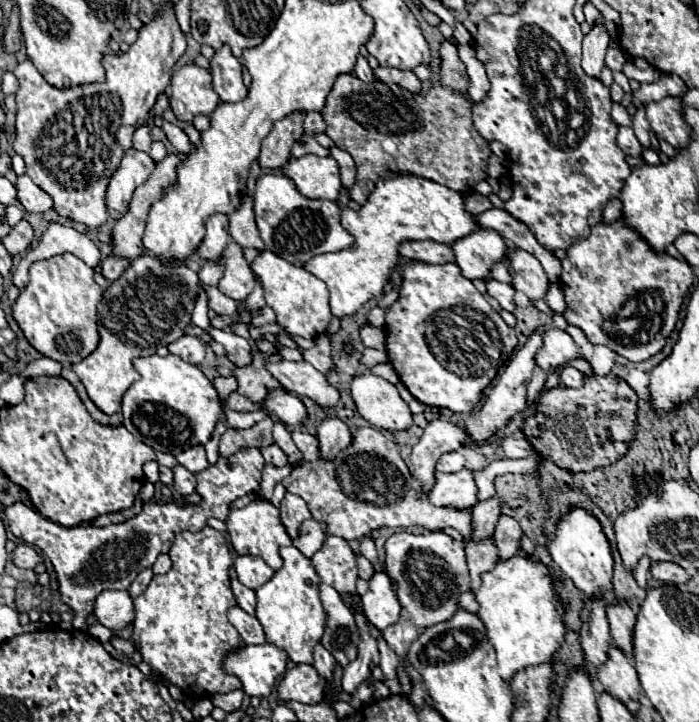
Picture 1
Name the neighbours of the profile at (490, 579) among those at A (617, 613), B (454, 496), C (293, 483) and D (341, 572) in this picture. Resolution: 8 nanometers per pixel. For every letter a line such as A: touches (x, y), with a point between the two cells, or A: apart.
A: apart
B: apart
C: touches (483, 573)
D: apart

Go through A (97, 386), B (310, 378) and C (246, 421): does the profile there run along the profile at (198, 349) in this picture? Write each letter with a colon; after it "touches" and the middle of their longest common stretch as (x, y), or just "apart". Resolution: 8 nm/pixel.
A: touches (175, 339)
B: apart
C: apart

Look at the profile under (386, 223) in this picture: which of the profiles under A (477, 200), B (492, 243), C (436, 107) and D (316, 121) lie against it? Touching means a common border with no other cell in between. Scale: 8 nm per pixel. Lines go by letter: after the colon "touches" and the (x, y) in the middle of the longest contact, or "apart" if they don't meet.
A: touches (464, 206)
B: touches (464, 236)
C: touches (416, 177)
D: apart

